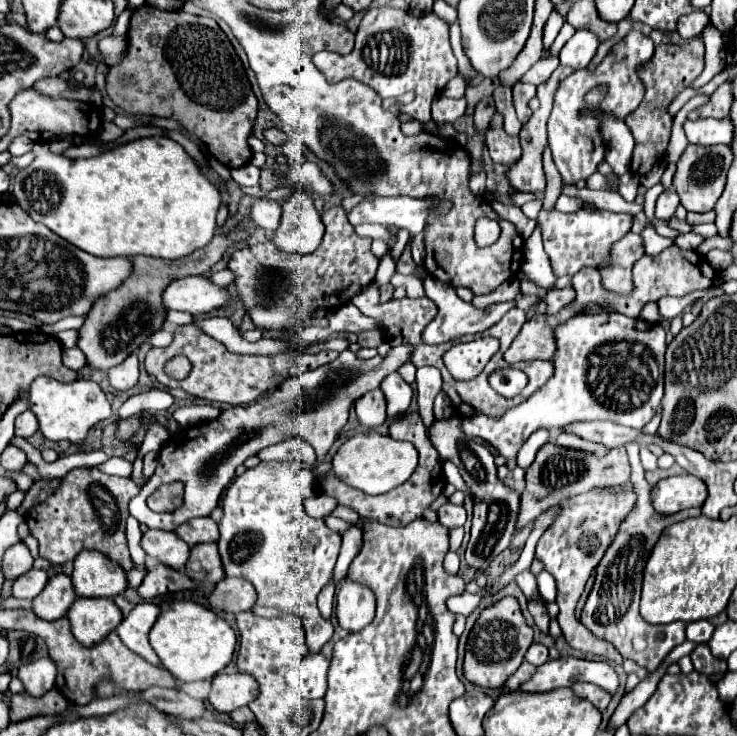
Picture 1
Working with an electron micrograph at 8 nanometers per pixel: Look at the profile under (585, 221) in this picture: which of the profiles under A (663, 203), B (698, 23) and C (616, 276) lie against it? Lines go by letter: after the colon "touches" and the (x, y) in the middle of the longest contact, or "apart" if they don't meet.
A: apart
B: apart
C: touches (610, 250)

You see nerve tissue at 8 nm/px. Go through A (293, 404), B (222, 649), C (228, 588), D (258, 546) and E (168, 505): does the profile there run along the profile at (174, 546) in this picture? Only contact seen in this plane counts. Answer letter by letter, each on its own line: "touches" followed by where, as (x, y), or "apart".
A: touches (161, 528)
B: apart
C: apart
D: apart
E: apart

